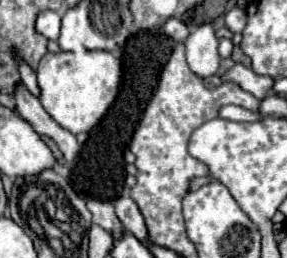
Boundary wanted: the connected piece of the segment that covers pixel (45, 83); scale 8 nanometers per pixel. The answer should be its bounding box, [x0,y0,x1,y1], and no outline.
[37,51,121,135]

